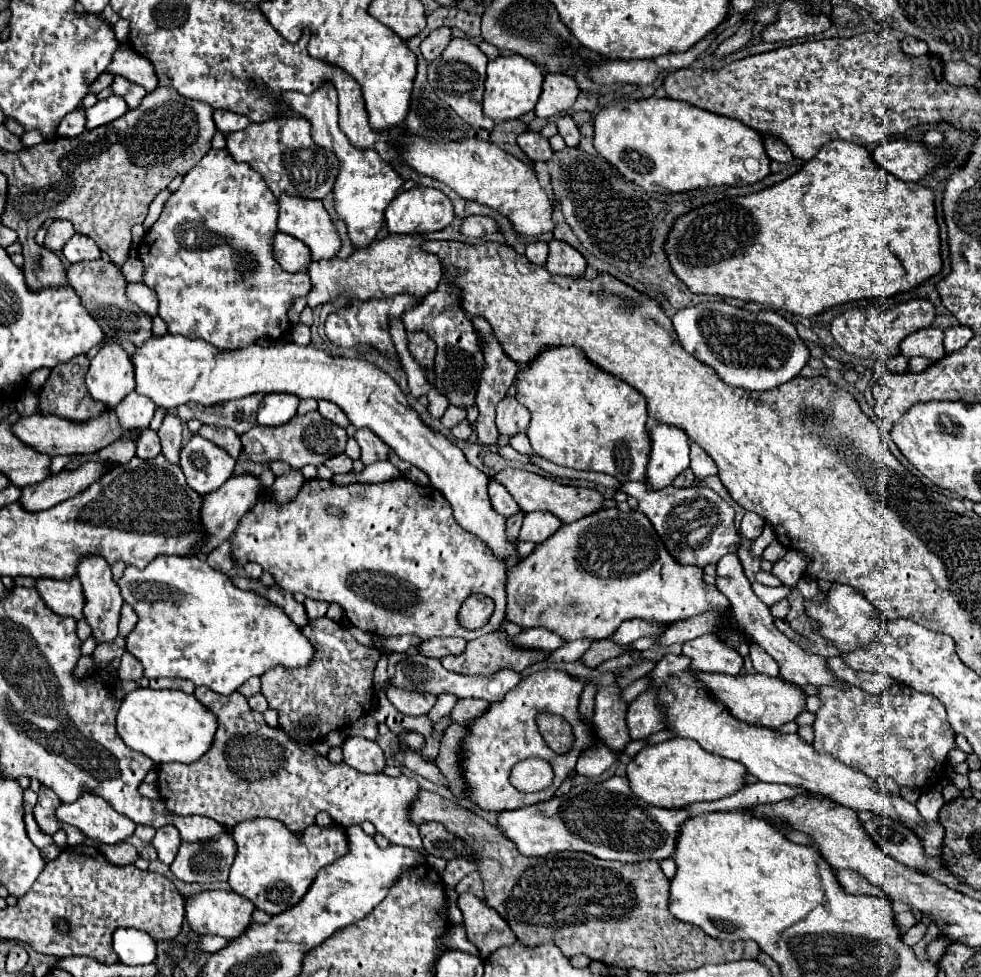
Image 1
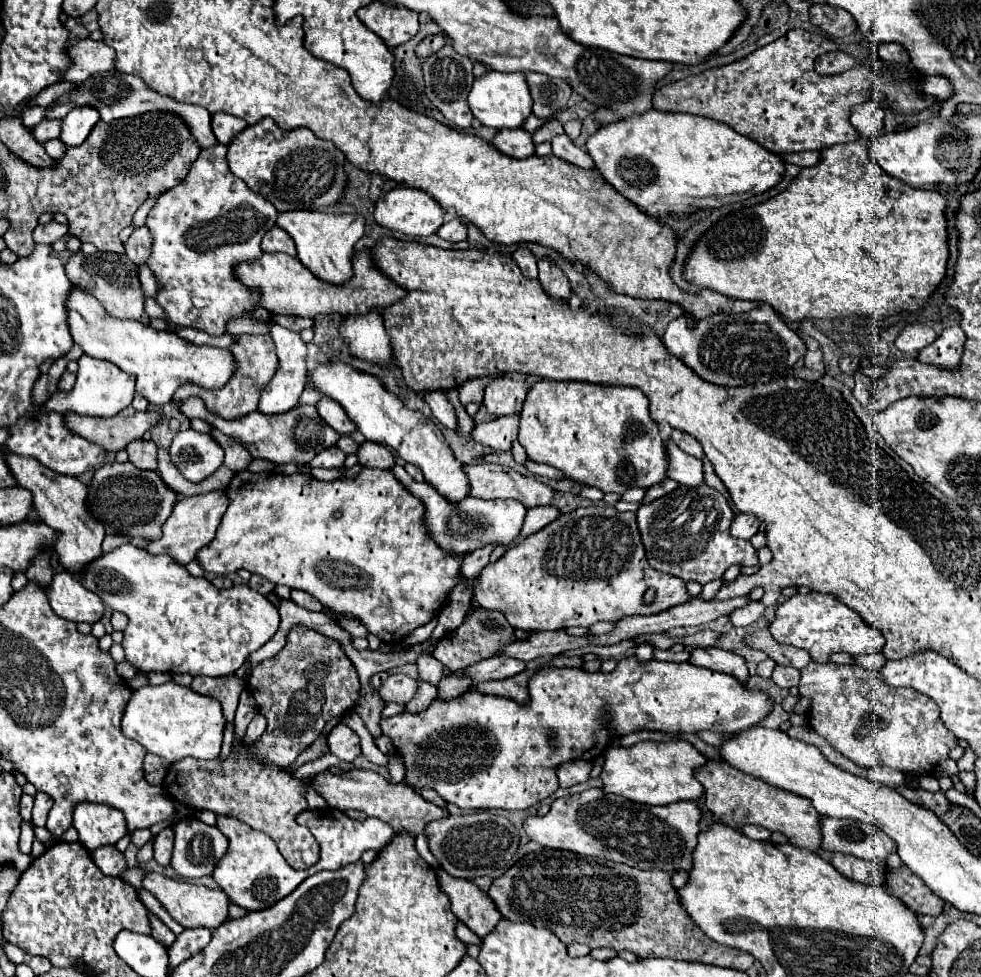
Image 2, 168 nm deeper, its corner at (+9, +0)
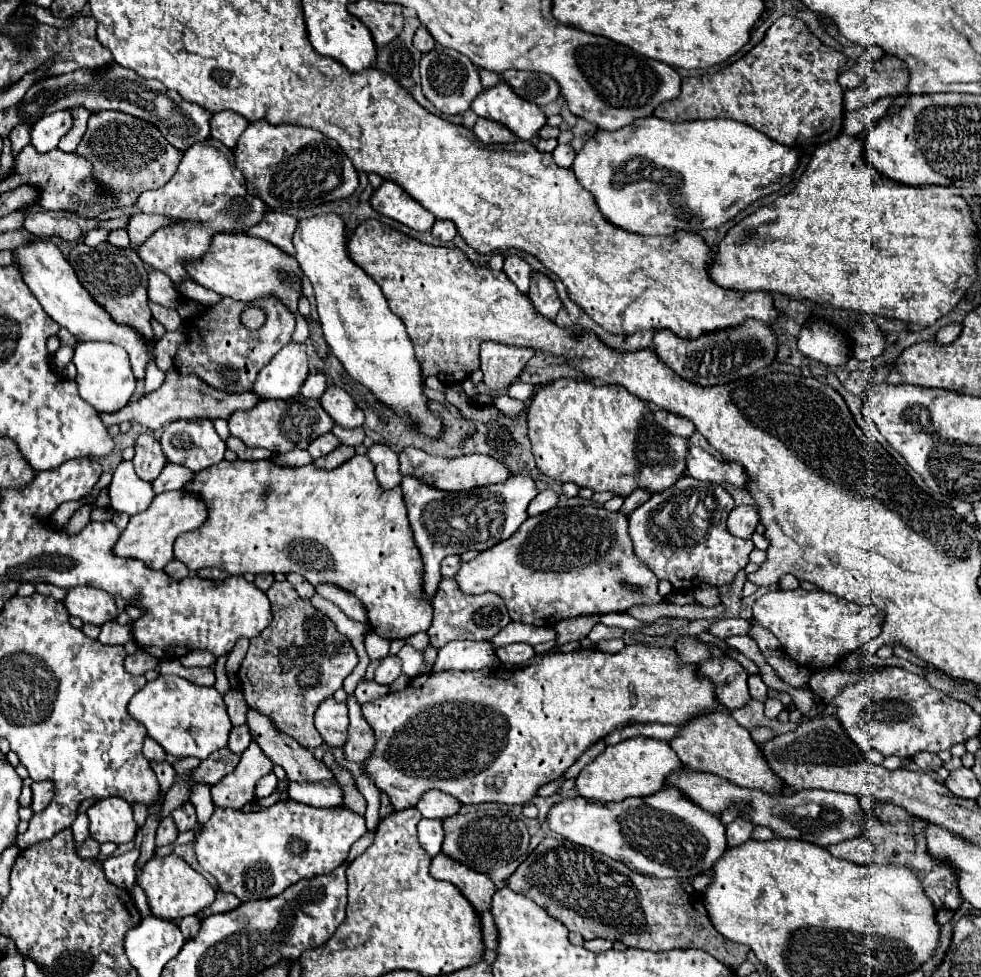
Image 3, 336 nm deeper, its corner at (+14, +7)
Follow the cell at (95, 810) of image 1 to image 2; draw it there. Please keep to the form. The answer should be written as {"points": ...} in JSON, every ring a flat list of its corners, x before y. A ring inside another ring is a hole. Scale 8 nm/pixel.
{"points":[[87,801,75,805,73,827,79,833,79,843,89,851,103,845,115,845,127,833,127,823,119,809]]}

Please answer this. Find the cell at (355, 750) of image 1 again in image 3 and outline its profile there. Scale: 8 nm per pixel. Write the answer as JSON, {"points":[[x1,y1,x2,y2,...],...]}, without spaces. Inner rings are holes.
{"points":[[334,696,322,700,314,712,314,724,324,742,332,748,340,748,346,742,348,706,346,702,334,700]]}

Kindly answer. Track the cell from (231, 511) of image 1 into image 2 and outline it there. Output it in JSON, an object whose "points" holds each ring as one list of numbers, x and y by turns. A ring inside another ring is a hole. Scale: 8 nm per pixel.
{"points":[[209,491,201,495,183,497,179,499,179,505,175,505,171,517,165,521,163,537,159,541,149,541,143,547,153,555,167,553,175,561,181,561,183,565,187,565,197,557,199,549,205,547,215,537,215,529,219,527,221,517,227,511,227,507,229,507,229,497,225,491]]}

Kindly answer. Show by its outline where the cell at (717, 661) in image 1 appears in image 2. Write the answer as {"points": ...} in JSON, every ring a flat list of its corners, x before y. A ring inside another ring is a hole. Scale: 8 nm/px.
{"points":[[719,647,693,649,691,657,689,657,689,663,697,665,697,667,707,667,707,669,713,669,713,671,721,671,721,673,733,675,741,683,745,683,747,675,749,675,743,657,739,657,739,655,731,653,731,651,719,649]]}

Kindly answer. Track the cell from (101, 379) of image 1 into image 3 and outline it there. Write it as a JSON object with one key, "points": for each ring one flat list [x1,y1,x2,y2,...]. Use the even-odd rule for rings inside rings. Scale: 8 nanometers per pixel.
{"points":[[80,342,74,350,74,364,78,368,78,392,82,400,86,400,92,408,112,414,128,404,136,388,136,378,132,374,128,354,122,350,122,346,110,342]]}

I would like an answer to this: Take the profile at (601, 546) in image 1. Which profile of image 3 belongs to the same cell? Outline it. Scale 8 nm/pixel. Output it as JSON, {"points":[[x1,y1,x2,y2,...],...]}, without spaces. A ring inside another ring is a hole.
{"points":[[594,504,574,508,556,506,544,514,528,518,506,542,500,542,498,546,480,552,470,562,462,562,454,580,464,594,498,594,504,600,508,614,514,622,550,628,564,618,626,612,632,606,658,604,662,600,658,594,656,574,644,562,634,558,632,542,628,536,628,518,622,512,608,512],[620,580,626,580,630,586,638,586,638,590,624,588]]}

